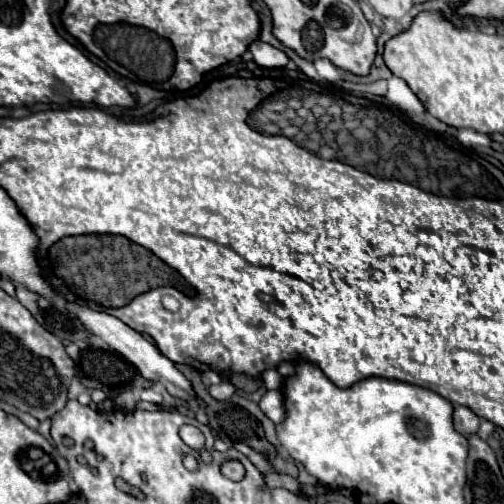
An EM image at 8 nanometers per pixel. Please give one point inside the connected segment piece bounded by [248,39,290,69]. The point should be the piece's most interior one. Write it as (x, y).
(265, 55)

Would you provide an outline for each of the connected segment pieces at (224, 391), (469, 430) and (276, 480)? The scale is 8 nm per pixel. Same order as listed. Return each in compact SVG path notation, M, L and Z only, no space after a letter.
M222 381L220 385L212 385L208 387L208 393L218 399L218 401L228 401L232 395L234 395L234 385L228 383L228 381Z
M462 405L454 407L454 429L460 435L464 437L474 435L478 431L478 425L480 425L480 419L468 407L462 407Z
M264 473L264 483L270 489L286 489L292 493L300 493L300 483L294 477L278 475L278 473Z

